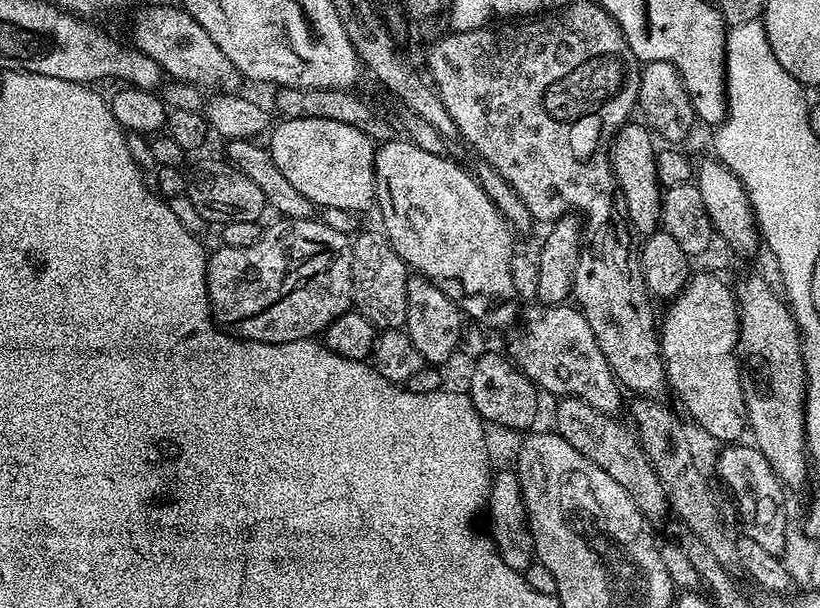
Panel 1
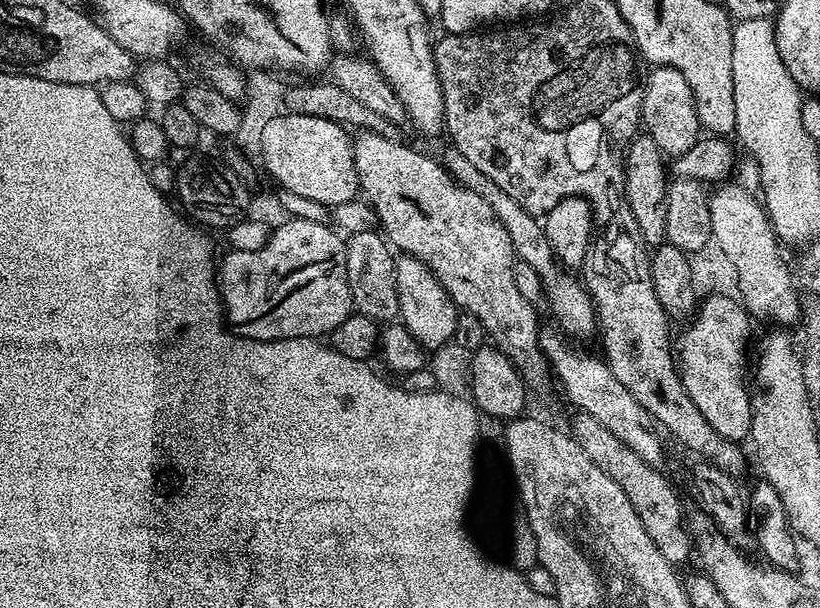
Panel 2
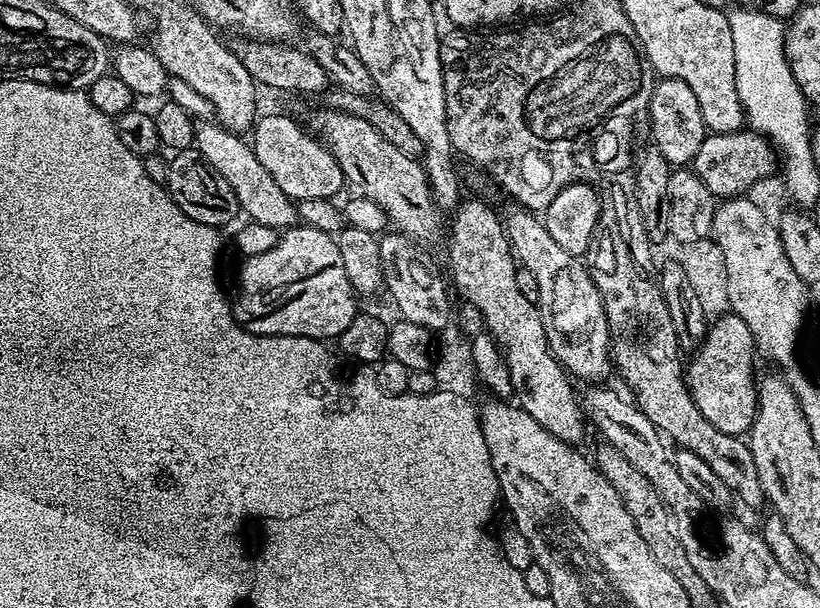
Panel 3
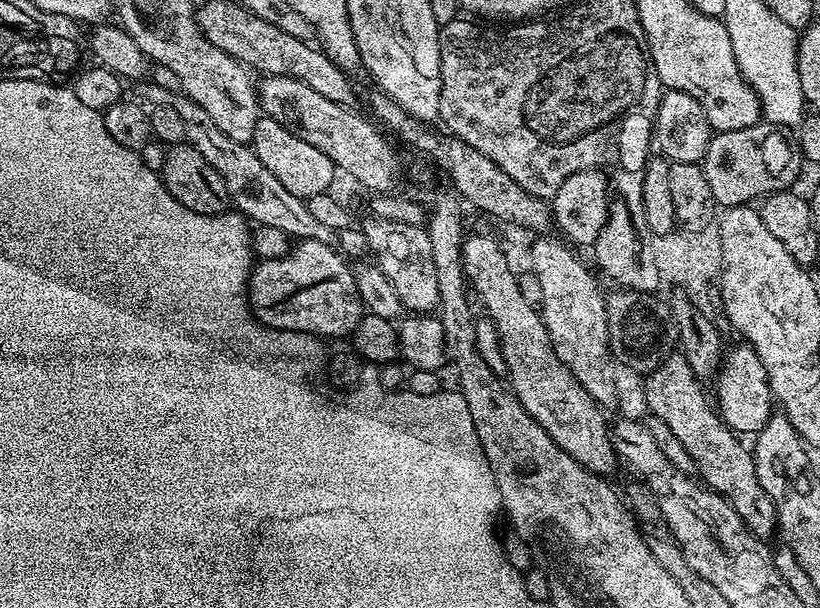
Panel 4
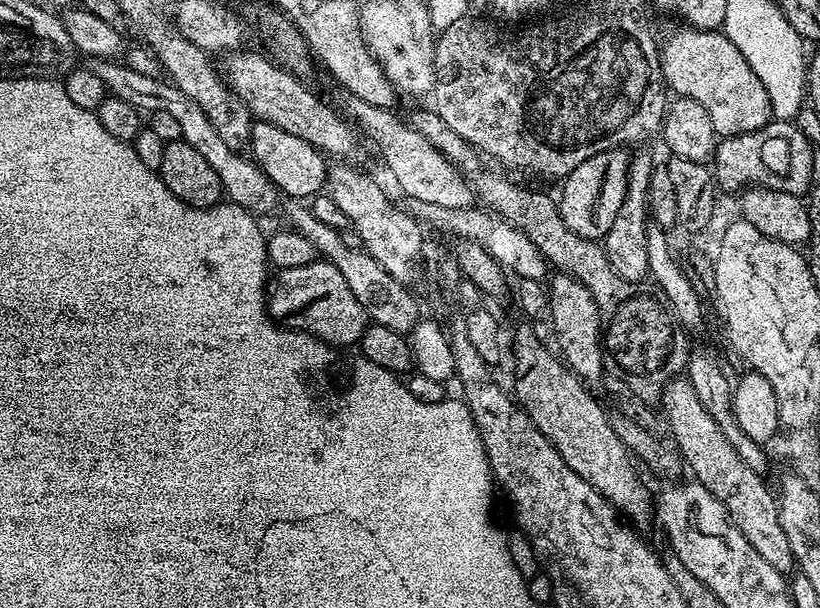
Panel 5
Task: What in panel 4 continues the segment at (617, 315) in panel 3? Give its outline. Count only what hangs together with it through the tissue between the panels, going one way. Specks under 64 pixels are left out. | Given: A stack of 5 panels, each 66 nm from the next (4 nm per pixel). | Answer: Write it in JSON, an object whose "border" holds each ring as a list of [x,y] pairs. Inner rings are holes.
{"border":[[[683,354],[675,355],[670,357],[657,372],[652,372],[649,376],[647,374],[646,379],[643,381],[649,413],[662,419],[670,426],[671,433],[678,438],[679,442],[682,442],[687,453],[690,454],[690,458],[695,462],[695,471],[698,473],[699,479],[713,492],[717,492],[719,496],[723,496],[725,500],[731,502],[738,514],[738,518],[742,518],[744,525],[757,538],[765,542],[771,541],[771,536],[775,537],[778,532],[774,502],[770,502],[770,494],[766,494],[766,490],[762,490],[762,482],[758,482],[756,462],[749,445],[747,448],[740,441],[743,439],[724,425],[724,421],[720,418],[720,413],[710,403],[709,393],[708,396],[704,393],[704,388],[700,385],[703,383],[698,379],[696,371],[688,365],[688,359]]]}

